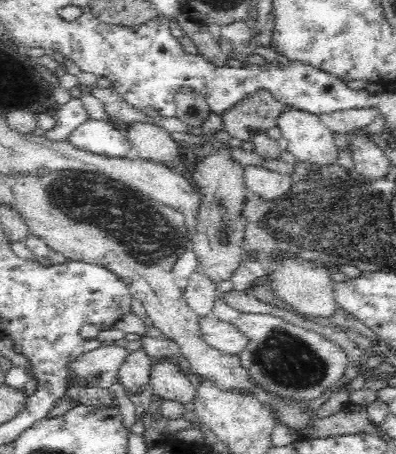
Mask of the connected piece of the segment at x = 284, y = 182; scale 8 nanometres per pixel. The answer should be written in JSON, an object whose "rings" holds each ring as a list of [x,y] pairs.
{"rings":[[[242,166],[245,189],[250,194],[261,196],[263,200],[280,198],[295,181],[294,175],[284,175],[261,168],[260,166]]]}

